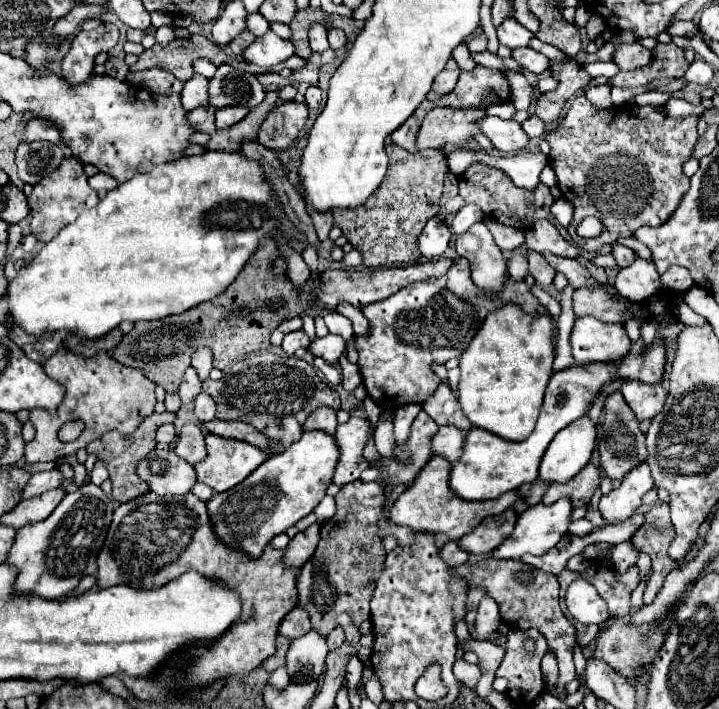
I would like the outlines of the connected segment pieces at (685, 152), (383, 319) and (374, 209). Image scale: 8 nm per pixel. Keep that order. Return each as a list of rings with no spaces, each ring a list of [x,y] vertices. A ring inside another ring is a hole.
[[[584,95],[576,97],[568,113],[544,135],[544,139],[550,143],[548,157],[552,169],[556,171],[562,197],[574,205],[574,217],[568,225],[572,241],[586,251],[596,251],[602,243],[614,243],[620,237],[632,237],[634,231],[644,225],[662,225],[676,211],[680,199],[690,187],[690,179],[682,173],[682,165],[690,159],[698,141],[696,125],[696,115],[674,119],[666,115],[664,107],[640,107],[634,103],[624,103],[620,107],[596,109]],[[588,215],[598,217],[604,225],[602,235],[596,239],[584,239],[576,235],[576,225]]]
[[[458,257],[444,277],[412,283],[384,301],[366,305],[362,313],[368,319],[370,329],[368,335],[356,337],[356,351],[368,395],[384,411],[394,411],[408,403],[424,403],[440,385],[440,379],[432,373],[430,363],[446,363],[450,357],[460,357],[480,329],[488,309],[494,311],[506,301],[522,305],[528,313],[546,311],[524,281],[514,281],[508,277],[504,291],[480,291],[480,287],[476,287],[470,279],[468,261]]]
[[[394,143],[386,145],[388,153],[388,171],[384,177],[384,183],[362,203],[360,207],[348,209],[348,211],[334,211],[334,223],[336,227],[342,229],[342,233],[348,237],[348,243],[360,251],[362,255],[362,265],[366,269],[372,267],[392,267],[392,265],[412,265],[422,259],[416,247],[416,239],[420,237],[420,231],[424,229],[426,221],[434,217],[440,209],[440,197],[442,197],[442,187],[444,187],[444,177],[448,173],[446,159],[438,149],[424,149],[424,151],[404,151],[402,147],[396,147]]]

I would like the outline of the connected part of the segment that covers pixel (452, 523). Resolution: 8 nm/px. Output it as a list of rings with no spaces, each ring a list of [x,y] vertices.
[[[440,455],[432,457],[428,465],[422,469],[422,473],[418,475],[418,479],[414,481],[412,489],[404,491],[396,499],[390,511],[390,521],[396,525],[420,529],[420,531],[444,533],[448,535],[448,539],[458,541],[462,535],[470,533],[482,519],[500,515],[502,511],[512,507],[512,503],[518,499],[518,491],[508,491],[508,495],[502,495],[500,499],[494,499],[492,503],[464,503],[464,499],[456,499],[452,495],[452,489],[448,487],[450,471],[452,471],[452,463],[448,463],[448,459],[440,459]]]

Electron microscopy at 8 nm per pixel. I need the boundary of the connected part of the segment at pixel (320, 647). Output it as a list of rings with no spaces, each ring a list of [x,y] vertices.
[[[308,631],[300,639],[292,641],[288,657],[286,657],[286,667],[288,673],[292,675],[292,683],[308,683],[308,681],[318,681],[318,677],[324,673],[324,659],[328,655],[328,645],[326,637],[320,635],[318,631]]]

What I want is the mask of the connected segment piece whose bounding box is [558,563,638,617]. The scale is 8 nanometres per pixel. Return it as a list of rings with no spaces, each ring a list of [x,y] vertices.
[[[596,563],[596,569],[588,569],[586,573],[562,571],[558,575],[558,581],[560,581],[559,600],[562,600],[563,606],[565,606],[565,593],[568,585],[578,577],[588,579],[596,587],[600,597],[606,599],[612,617],[626,617],[632,613],[630,595],[638,585],[638,569],[636,567],[628,569],[624,575],[618,575],[614,569],[600,567],[600,563]]]

